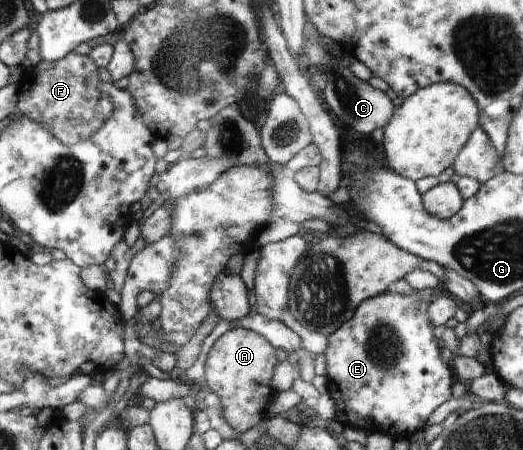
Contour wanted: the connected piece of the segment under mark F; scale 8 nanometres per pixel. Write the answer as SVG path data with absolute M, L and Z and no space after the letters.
M75 52L54 62L40 60L19 81L17 112L39 121L39 125L47 125L65 145L75 145L81 137L91 137L114 110L111 98L100 88L102 81L97 68L91 56Z

